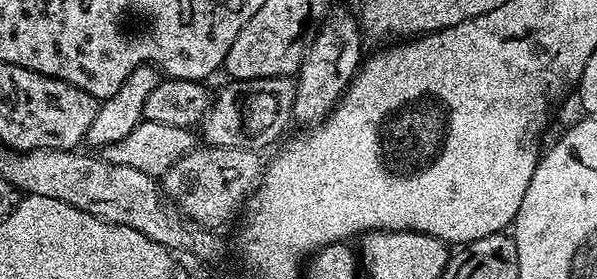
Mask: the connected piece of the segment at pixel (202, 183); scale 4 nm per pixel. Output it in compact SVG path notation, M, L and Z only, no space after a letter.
M203 145L188 152L160 179L160 189L167 199L173 200L187 218L203 223L211 228L222 228L243 209L247 198L258 185L264 162L255 151L244 148L224 148L223 146Z

